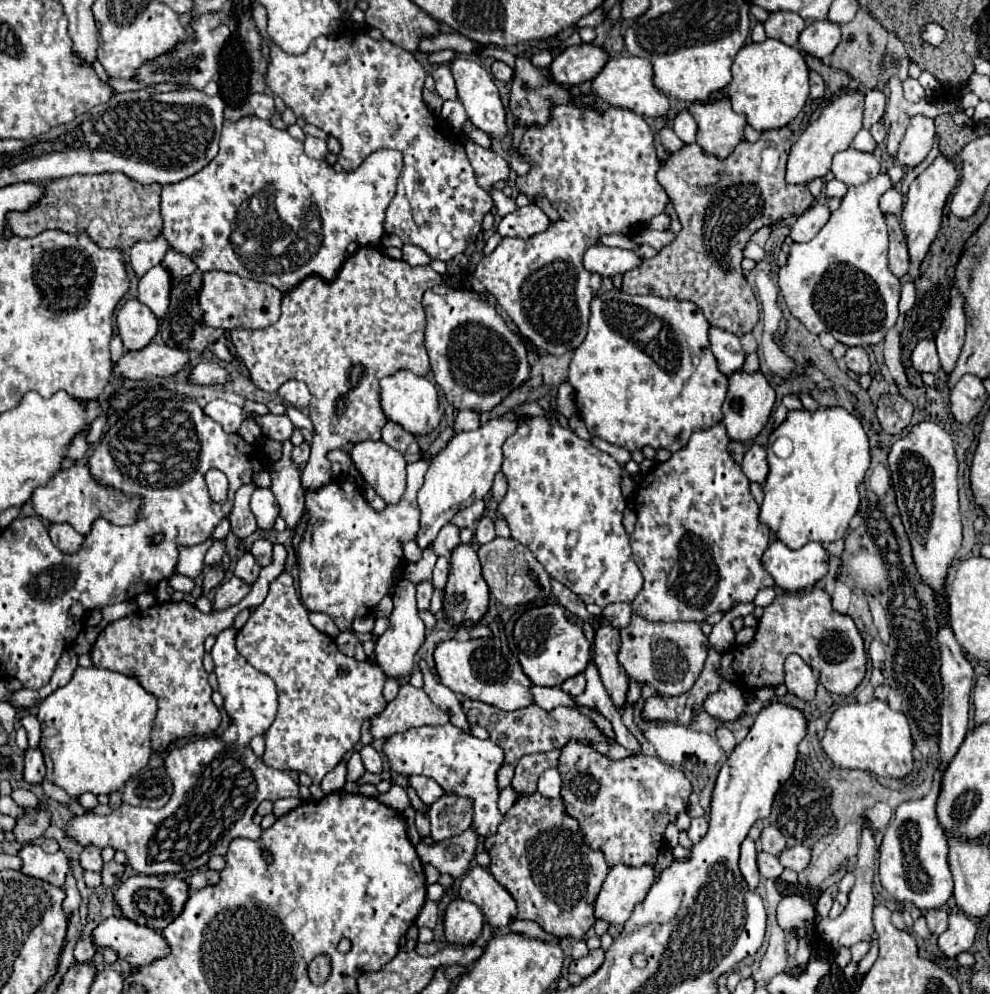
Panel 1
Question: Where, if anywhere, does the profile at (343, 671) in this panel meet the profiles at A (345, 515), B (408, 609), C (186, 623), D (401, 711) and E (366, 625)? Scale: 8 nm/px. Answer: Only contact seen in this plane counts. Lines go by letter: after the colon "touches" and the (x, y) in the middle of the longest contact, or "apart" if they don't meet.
A: touches (303, 602)
B: touches (381, 670)
C: touches (268, 589)
D: touches (380, 711)
E: apart

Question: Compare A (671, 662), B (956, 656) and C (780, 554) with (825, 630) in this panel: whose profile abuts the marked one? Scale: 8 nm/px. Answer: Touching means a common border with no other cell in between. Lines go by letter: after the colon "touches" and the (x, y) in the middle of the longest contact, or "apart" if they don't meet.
A: touches (695, 680)
B: apart
C: touches (796, 591)

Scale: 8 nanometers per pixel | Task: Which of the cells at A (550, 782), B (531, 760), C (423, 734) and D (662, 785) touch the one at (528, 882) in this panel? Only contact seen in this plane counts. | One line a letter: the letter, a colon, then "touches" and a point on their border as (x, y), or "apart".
A: touches (547, 797)
B: touches (527, 795)
C: touches (497, 829)
D: touches (582, 833)

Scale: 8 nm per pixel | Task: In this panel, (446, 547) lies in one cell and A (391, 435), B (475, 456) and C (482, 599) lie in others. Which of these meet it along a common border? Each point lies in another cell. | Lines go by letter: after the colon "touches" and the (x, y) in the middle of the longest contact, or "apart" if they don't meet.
A: apart
B: touches (439, 531)
C: touches (453, 550)

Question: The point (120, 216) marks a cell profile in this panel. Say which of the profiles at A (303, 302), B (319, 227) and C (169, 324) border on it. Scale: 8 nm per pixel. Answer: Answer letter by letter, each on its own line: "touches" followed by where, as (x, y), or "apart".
A: apart
B: touches (160, 211)
C: apart

